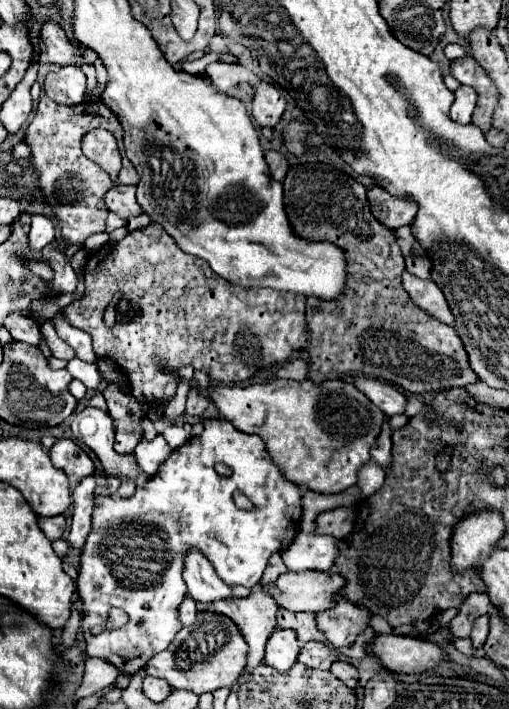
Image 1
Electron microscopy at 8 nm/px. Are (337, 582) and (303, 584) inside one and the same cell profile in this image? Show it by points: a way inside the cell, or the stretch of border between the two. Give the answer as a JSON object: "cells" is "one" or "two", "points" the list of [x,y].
{"cells":"one","points":[[320,586]]}

